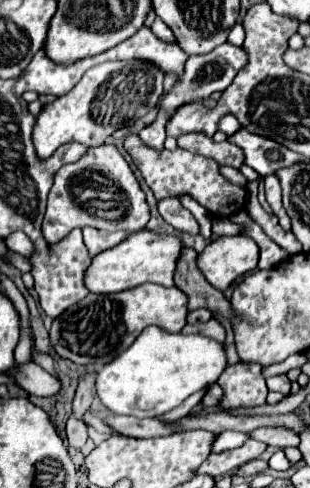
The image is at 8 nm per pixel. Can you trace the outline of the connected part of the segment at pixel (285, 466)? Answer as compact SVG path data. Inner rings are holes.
M280 449L277 454L273 454L273 456L271 456L269 466L271 466L271 470L289 470L293 464L285 458L284 451Z

